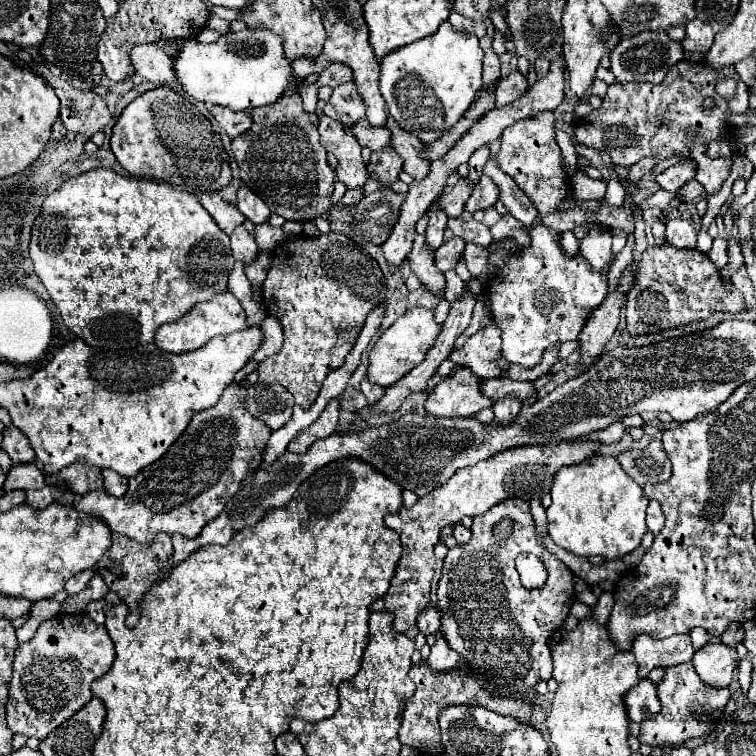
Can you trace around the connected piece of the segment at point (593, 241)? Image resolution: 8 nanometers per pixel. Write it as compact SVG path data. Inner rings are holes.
M593 227L581 239L581 253L593 265L593 269L601 269L611 261L611 229Z

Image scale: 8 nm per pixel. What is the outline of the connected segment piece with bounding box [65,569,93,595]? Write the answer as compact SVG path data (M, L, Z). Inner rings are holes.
M87 569L85 573L81 573L81 575L77 575L77 577L71 577L71 579L65 583L65 591L67 591L67 595L75 595L75 593L83 591L91 577L93 577L93 571L91 571L91 569Z

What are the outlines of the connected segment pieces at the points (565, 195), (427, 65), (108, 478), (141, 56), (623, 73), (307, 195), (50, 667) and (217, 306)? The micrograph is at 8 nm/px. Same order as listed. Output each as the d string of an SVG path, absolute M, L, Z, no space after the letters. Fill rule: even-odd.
M541 111L533 117L521 119L506 128L501 136L501 146L496 160L499 169L509 173L509 177L517 183L517 187L529 195L529 199L535 203L537 211L559 211L559 209L569 209L575 205L585 205L587 209L593 209L593 205L595 205L595 201L577 203L571 195L571 185L569 185L571 175L577 173L577 165L581 171L585 171L591 165L591 161L583 155L579 155L579 159L577 159L573 141L565 131L557 129L557 141L555 141L553 111ZM561 153L563 153L563 157L561 157Z
M443 21L437 33L405 49L397 49L397 53L389 53L389 57L381 61L381 95L389 115L419 141L435 141L449 131L475 101L477 91L483 87L481 65L483 51L477 37L455 31L449 21Z
M101 469L101 475L103 475L103 485L111 495L115 495L115 497L123 497L125 495L127 477L121 477L119 473L115 473L111 469Z
M137 45L131 51L131 61L135 67L135 73L141 75L147 81L153 81L157 85L171 85L177 77L173 71L173 61L169 55L165 55L163 49L155 45Z
M643 31L639 35L633 35L629 39L623 39L611 53L611 67L609 71L615 75L619 83L627 81L649 81L649 83L661 83L667 75L669 67L673 67L677 61L681 61L685 55L681 51L681 45L677 41L671 41L665 31Z
M285 93L277 105L253 109L253 127L233 139L233 155L243 185L253 189L273 213L287 221L307 221L325 215L331 205L333 171L319 143L319 117L305 113L299 93Z
M85 613L41 621L35 637L27 643L19 643L15 651L7 727L25 737L45 739L93 697L91 683L105 675L113 661L115 649L105 625L97 625Z
M223 291L223 293L217 293L213 295L209 301L203 301L203 303L197 303L185 317L181 317L179 321L175 323L167 323L167 325L161 325L155 333L155 345L163 351L169 351L169 353L185 353L185 351L195 351L199 349L201 345L205 345L209 339L217 337L217 335L229 335L229 333L235 333L235 331L243 331L247 329L247 321L245 321L245 309L241 305L241 301L229 293L229 291Z

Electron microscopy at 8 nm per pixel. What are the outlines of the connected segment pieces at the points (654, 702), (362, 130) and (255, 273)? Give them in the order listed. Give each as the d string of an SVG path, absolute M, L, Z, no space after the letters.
M641 679L633 689L629 689L623 697L623 703L627 709L627 717L635 723L649 719L661 709L657 699L657 687L647 679Z
M361 119L355 125L349 125L347 131L359 141L361 147L367 147L371 151L381 151L381 149L389 149L389 129L385 127L375 127L369 125L367 119Z
M261 251L253 265L245 265L245 275L253 287L259 287L265 281L269 265L271 265L271 253L269 251Z

